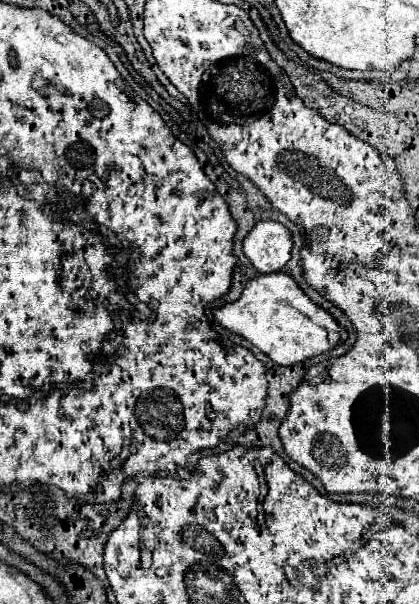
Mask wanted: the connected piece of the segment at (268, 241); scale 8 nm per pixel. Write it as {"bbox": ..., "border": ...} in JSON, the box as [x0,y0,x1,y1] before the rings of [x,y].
{"bbox":[244,220,292,274],"border":[[[260,220],[244,240],[244,254],[262,274],[278,272],[286,266],[292,252],[290,230],[274,220]]]}

